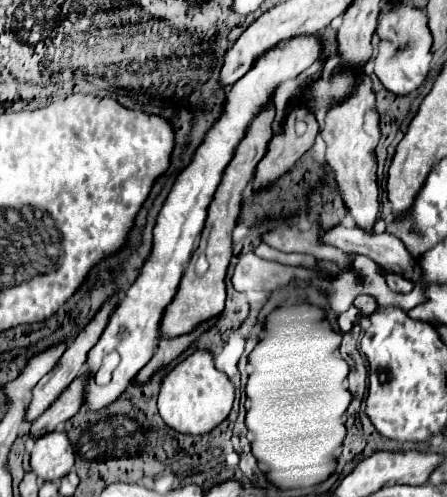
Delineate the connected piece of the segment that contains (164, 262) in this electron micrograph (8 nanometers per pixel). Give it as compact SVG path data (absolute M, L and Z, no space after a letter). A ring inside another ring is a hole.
M321 33L295 35L283 43L277 43L275 47L271 47L271 51L265 51L263 55L259 55L259 59L255 59L255 63L251 65L249 73L245 73L237 83L233 83L233 87L225 93L221 115L205 133L201 145L195 149L195 153L191 157L189 165L177 175L177 179L175 179L175 183L173 183L173 187L171 187L171 191L169 191L169 195L167 195L167 199L157 215L157 223L153 227L153 247L151 247L151 253L141 267L139 277L129 287L129 291L125 293L125 297L121 299L117 309L113 311L99 343L89 351L89 359L87 359L85 367L91 373L95 373L99 369L101 359L107 353L119 351L119 355L121 355L121 363L113 371L113 377L107 385L99 387L91 377L89 387L85 391L85 405L89 409L99 411L101 407L107 407L113 399L117 399L125 391L125 387L131 383L131 379L141 371L141 367L147 365L149 359L153 357L153 349L159 345L159 339L161 339L159 337L161 317L165 313L165 307L171 303L171 299L177 293L177 285L179 285L179 279L183 275L183 265L189 261L189 257L195 249L195 241L203 231L203 225L207 219L207 207L209 207L209 203L211 203L211 199L221 183L221 175L223 175L227 163L231 161L231 157L235 153L235 147L239 145L239 141L247 133L247 127L251 125L255 115L263 111L265 103L271 99L275 89L283 81L295 79L309 65L313 65L321 57L321 49L323 49ZM121 325L127 329L125 337L119 335Z

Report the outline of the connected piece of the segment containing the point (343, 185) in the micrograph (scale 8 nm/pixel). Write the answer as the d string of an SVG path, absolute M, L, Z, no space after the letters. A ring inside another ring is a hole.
M365 73L359 75L359 85L349 99L331 107L325 115L325 129L321 133L327 143L327 163L335 171L339 191L343 195L345 207L353 217L355 225L367 233L373 233L373 225L379 213L379 191L377 191L377 159L375 147L379 143L379 115L375 111L375 93ZM367 117L371 121L367 123Z

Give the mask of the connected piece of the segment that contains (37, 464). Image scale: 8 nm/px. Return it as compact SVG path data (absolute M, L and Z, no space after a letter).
M51 431L35 439L31 449L31 467L41 481L59 481L75 463L71 441L65 431Z

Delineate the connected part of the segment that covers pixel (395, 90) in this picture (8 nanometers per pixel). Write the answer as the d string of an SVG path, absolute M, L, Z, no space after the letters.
M395 3L395 5L381 5L379 27L377 33L381 37L379 55L375 57L375 75L391 91L393 95L409 95L415 91L427 77L431 69L431 33L427 29L427 19L421 9L413 3Z

